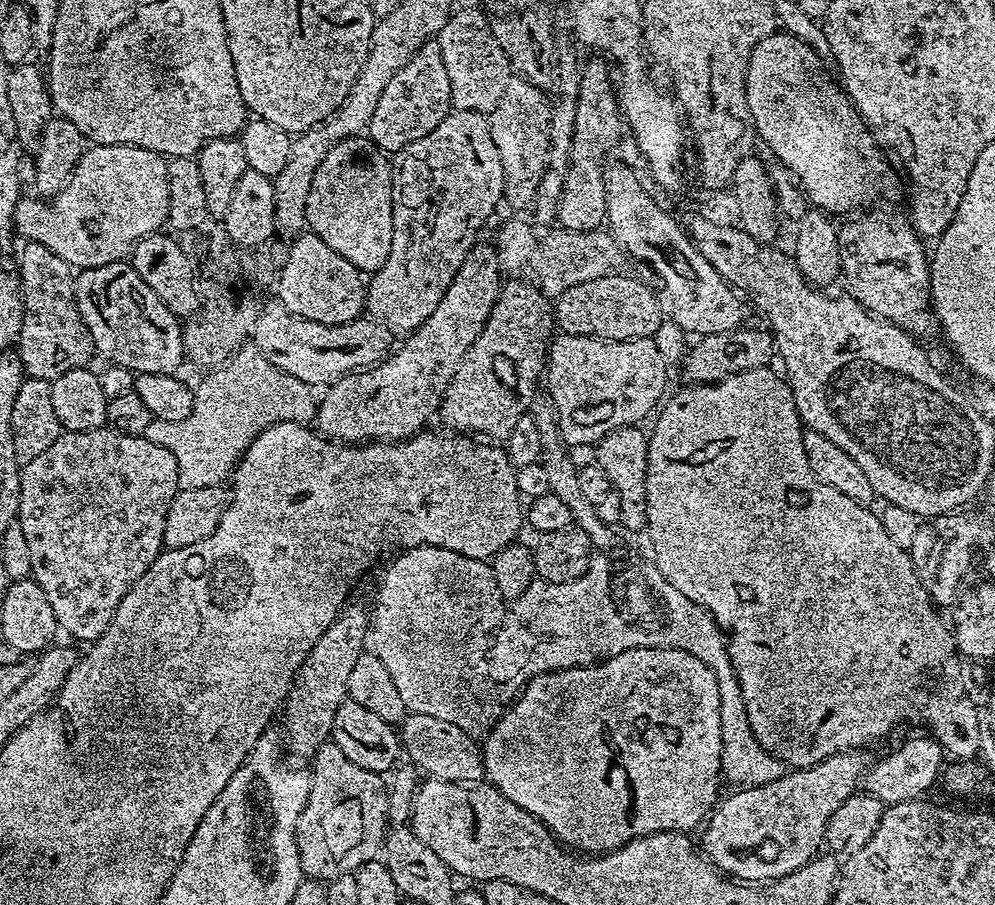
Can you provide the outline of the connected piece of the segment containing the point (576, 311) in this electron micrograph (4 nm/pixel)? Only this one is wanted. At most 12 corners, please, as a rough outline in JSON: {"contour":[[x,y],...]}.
{"contour":[[595,274],[555,301],[567,327],[612,340],[660,328],[657,293]]}

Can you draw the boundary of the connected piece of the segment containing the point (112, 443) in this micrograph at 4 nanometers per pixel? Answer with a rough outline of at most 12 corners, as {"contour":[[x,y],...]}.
{"contour":[[116,426],[20,464],[57,625],[91,642],[160,555],[171,447]]}

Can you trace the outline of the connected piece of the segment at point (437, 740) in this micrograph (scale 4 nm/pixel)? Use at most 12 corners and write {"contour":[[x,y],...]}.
{"contour":[[408,712],[407,758],[438,780],[485,779],[481,749],[451,719]]}

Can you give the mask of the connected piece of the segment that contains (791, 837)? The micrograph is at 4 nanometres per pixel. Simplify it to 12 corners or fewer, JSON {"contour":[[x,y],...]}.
{"contour":[[788,780],[732,790],[703,851],[737,881],[813,859],[828,817]]}

